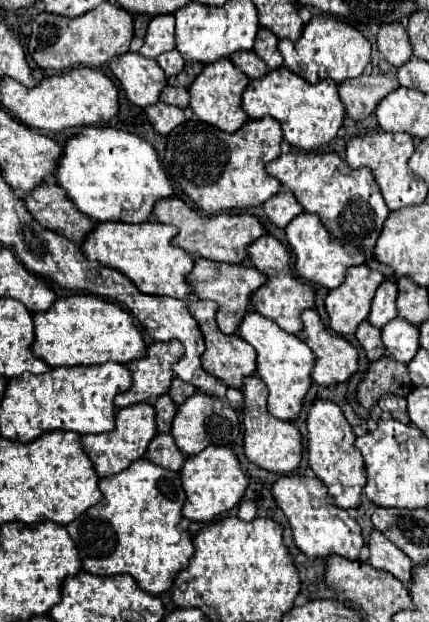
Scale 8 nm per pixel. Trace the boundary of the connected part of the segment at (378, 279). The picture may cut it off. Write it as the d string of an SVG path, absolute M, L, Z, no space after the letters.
M366 264L348 268L344 284L326 296L330 328L340 336L354 334L358 324L368 318L374 292L382 282L384 274L370 270Z

